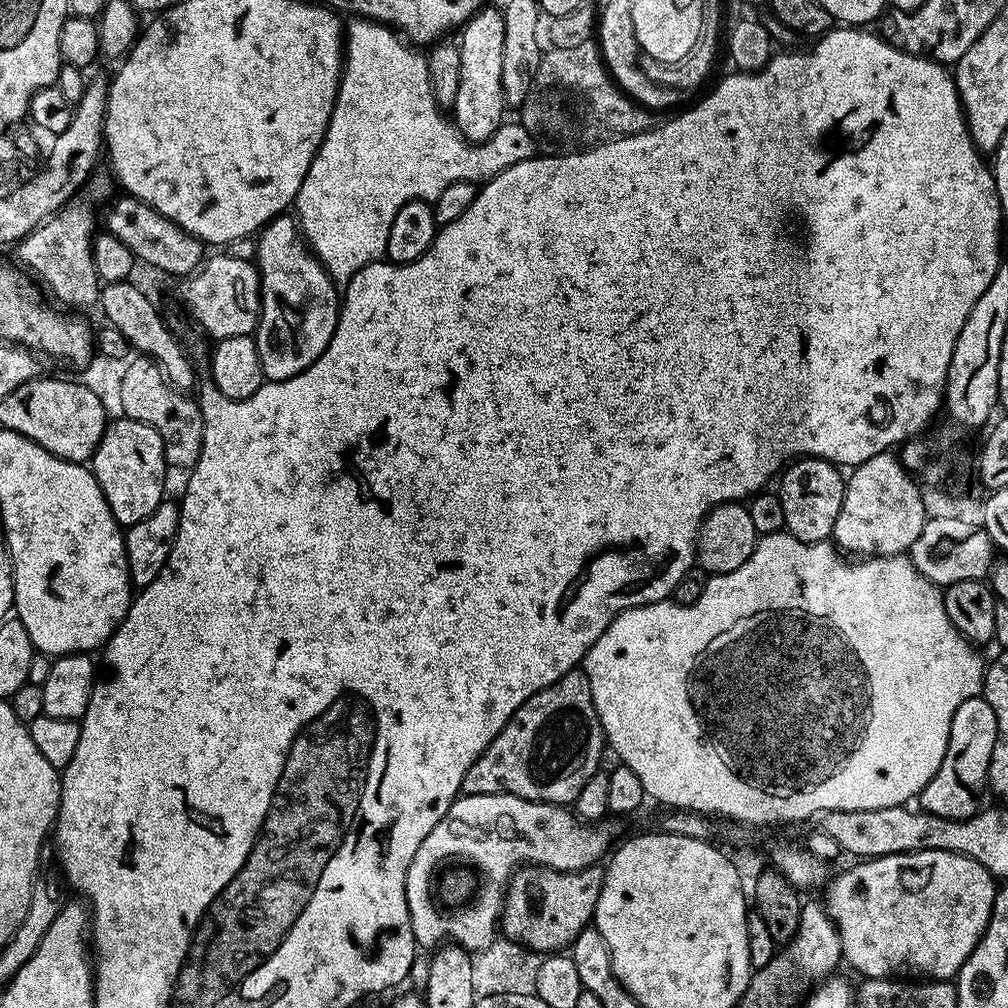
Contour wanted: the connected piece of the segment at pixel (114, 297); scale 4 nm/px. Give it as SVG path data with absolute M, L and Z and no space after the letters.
M126 279L122 282L104 284L100 290L99 310L104 311L105 321L117 328L123 338L126 338L129 349L133 353L153 360L164 371L164 377L179 392L191 393L198 384L198 375L196 376L196 368L192 365L191 358L184 353L183 346L176 341L175 336L168 329L167 324L160 317L159 310L152 305L151 298L138 285L132 283L131 279Z

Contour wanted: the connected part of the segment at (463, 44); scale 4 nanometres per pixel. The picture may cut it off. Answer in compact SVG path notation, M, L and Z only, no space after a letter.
M481 7L479 12L475 12L467 24L463 25L462 33L464 37L459 37L458 43L462 54L462 83L458 85L458 98L454 98L450 109L451 119L456 125L456 129L465 138L474 144L481 144L484 140L489 140L498 130L500 125L505 123L506 105L502 94L502 37L506 35L504 25L504 13L499 7Z

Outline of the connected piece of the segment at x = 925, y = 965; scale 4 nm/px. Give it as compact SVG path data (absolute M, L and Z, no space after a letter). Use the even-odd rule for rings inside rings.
M936 849L864 858L853 864L856 864L853 868L837 876L835 873L829 879L823 893L825 896L822 896L822 903L840 935L843 963L849 964L854 971L861 972L861 977L869 980L890 980L893 976L902 975L953 979L984 936L992 917L998 891L992 873L964 853Z

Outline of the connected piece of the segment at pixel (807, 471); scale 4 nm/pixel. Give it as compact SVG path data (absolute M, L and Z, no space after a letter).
M817 456L797 459L783 469L778 495L786 513L784 526L788 535L807 544L819 544L831 537L834 522L838 522L838 510L842 510L846 483L845 473L840 472L843 471L837 465Z

